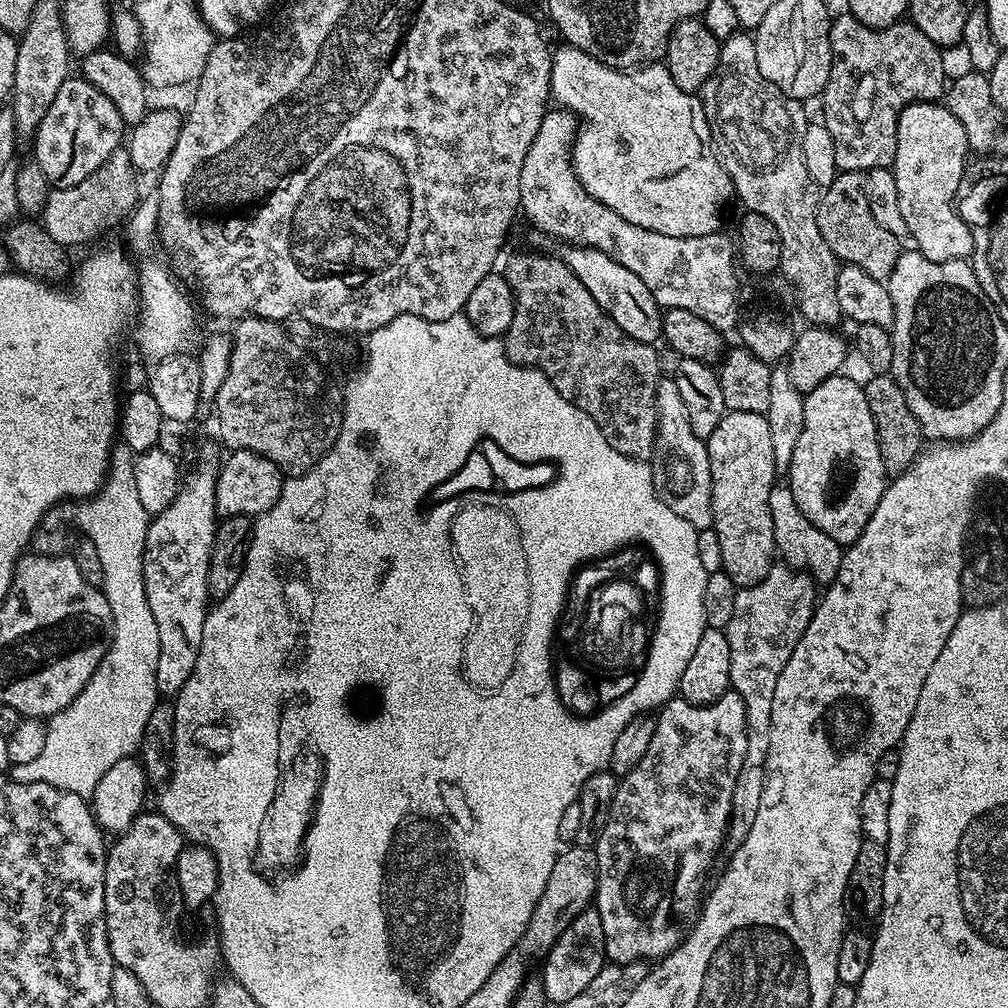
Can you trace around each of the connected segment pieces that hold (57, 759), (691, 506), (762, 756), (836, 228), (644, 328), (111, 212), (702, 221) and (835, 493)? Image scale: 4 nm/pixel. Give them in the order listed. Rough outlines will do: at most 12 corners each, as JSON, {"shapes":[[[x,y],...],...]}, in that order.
{"shapes":[[[136,456],[78,508],[112,645],[15,783],[91,797],[158,702]],[[675,379],[656,387],[652,485],[697,530],[712,526],[708,445]],[[773,563],[739,589],[730,688],[746,706],[746,758],[726,837],[762,802],[770,710],[817,603],[803,570]],[[863,172],[819,193],[837,261],[887,281],[902,245],[871,213]],[[572,246],[562,259],[594,302],[643,344],[664,312],[646,282],[602,250]],[[117,150],[78,186],[49,191],[42,225],[84,244],[136,207],[137,171]],[[552,53],[585,190],[642,230],[721,231],[701,97],[663,63]],[[844,375],[806,393],[786,473],[841,546],[886,487],[870,402]]]}

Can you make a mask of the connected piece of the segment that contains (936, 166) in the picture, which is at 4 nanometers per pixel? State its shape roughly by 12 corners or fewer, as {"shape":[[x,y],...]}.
{"shape":[[943,103],[900,111],[898,205],[934,262],[972,255],[969,152]]}

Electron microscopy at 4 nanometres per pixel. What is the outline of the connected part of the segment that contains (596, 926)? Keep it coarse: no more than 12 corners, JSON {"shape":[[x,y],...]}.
{"shape":[[582,910],[543,957],[544,999],[578,998],[606,963],[602,914]]}

